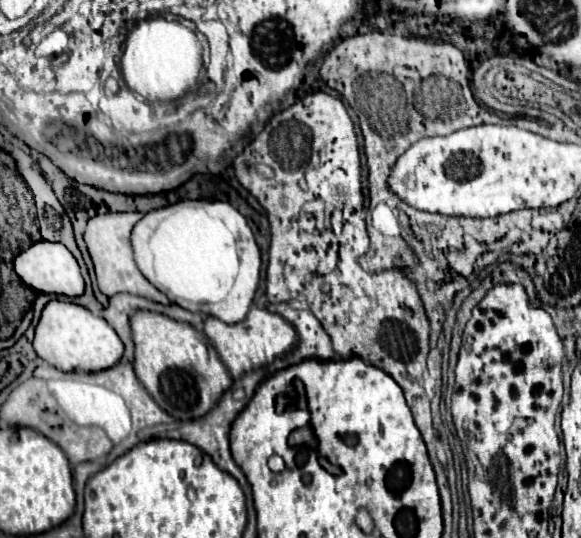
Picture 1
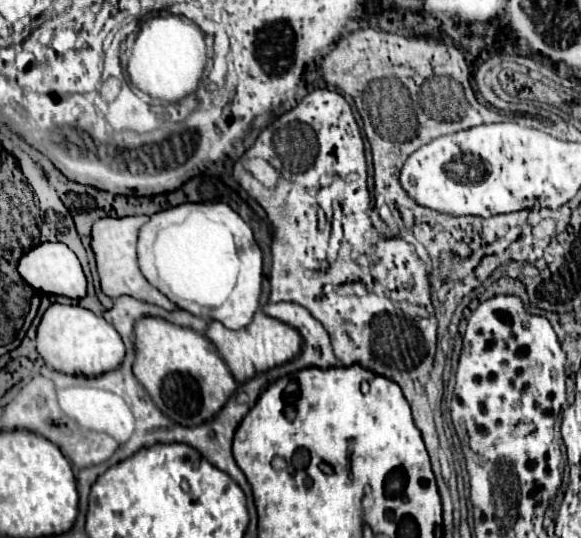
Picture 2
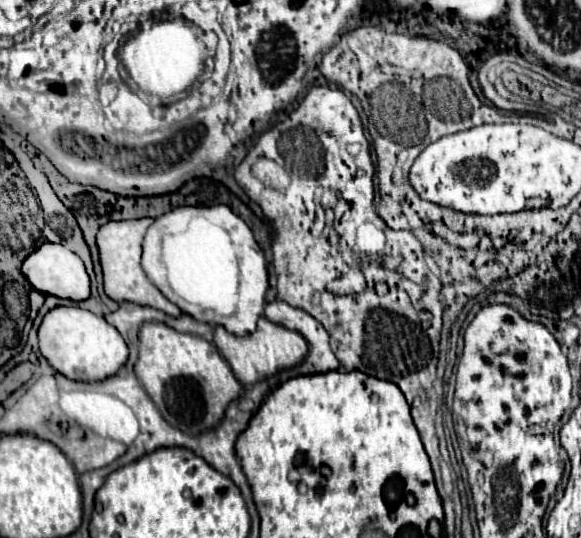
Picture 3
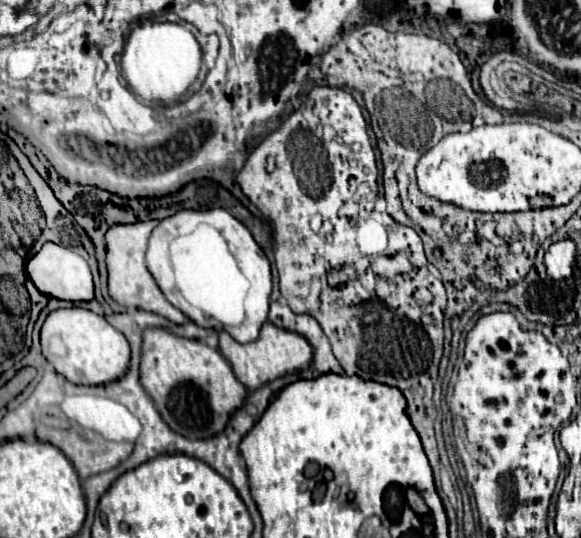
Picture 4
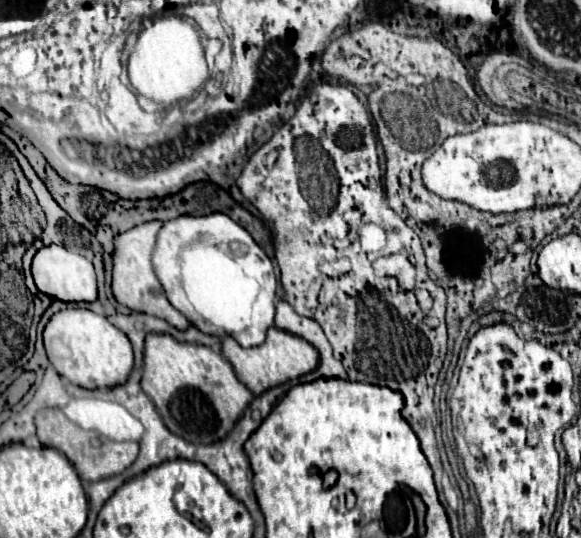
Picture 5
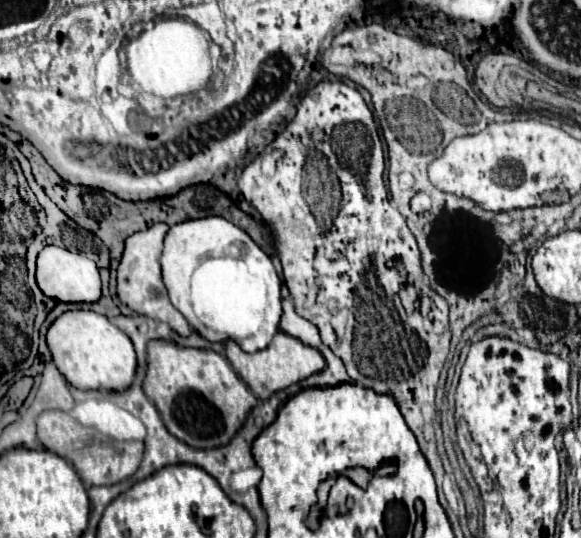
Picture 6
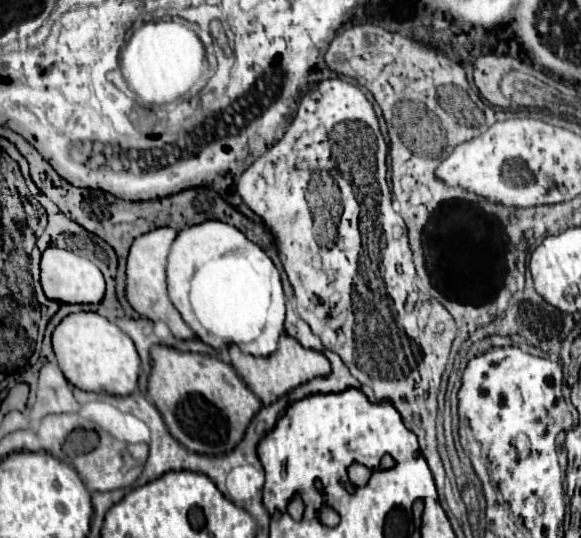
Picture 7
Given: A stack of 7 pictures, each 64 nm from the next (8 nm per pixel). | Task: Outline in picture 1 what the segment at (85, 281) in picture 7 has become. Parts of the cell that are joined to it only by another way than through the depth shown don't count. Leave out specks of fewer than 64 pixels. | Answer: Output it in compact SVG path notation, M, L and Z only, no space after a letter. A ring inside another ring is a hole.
M48 240L34 242L28 250L16 256L14 270L24 280L24 284L28 284L38 292L64 294L64 296L80 296L84 292L84 280L76 258L70 254L70 250L64 244L58 242L48 242Z

